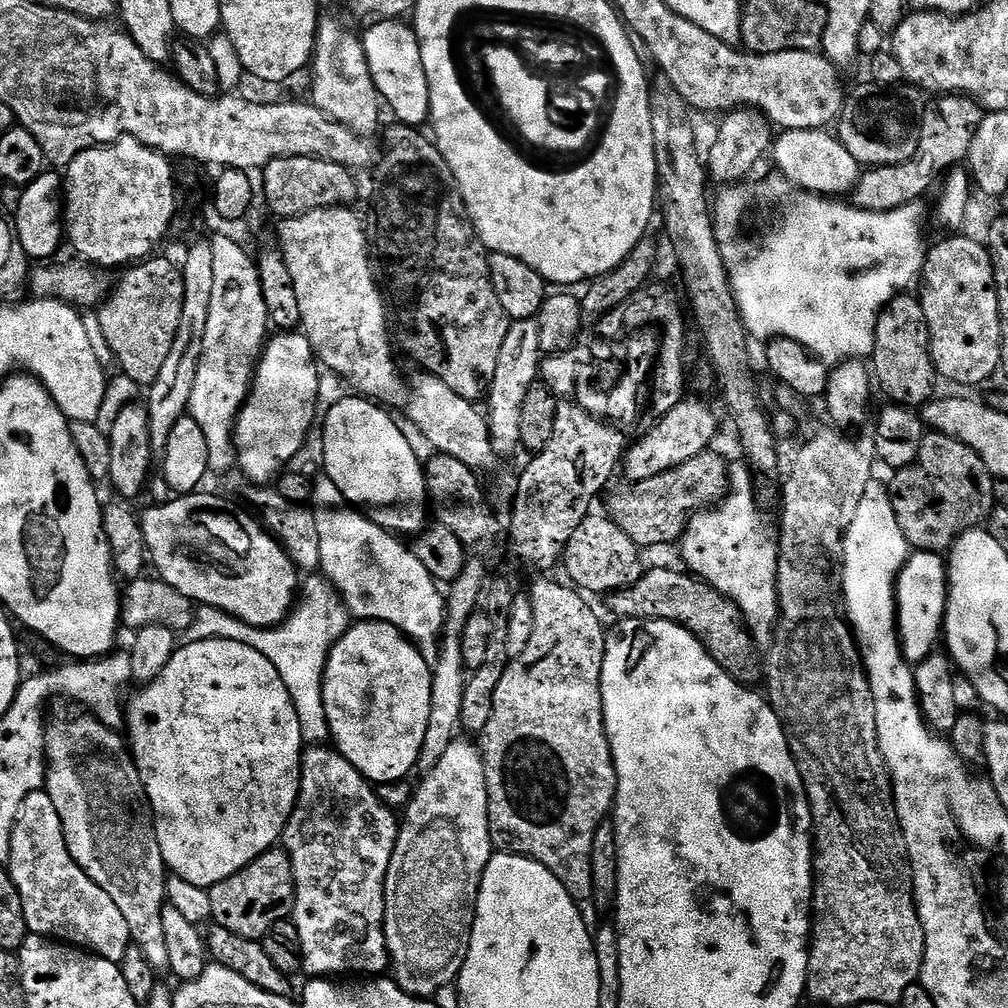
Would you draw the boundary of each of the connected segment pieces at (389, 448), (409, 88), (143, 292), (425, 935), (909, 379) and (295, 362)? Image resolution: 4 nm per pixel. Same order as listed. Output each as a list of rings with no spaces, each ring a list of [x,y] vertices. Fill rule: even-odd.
[[[351,394],[330,407],[324,420],[322,436],[322,458],[325,477],[330,479],[343,492],[344,499],[353,507],[370,510],[376,524],[388,531],[402,536],[417,535],[427,525],[428,518],[428,480],[423,461],[419,460],[405,432],[385,407],[358,394]]]
[[[380,18],[377,24],[362,32],[366,62],[374,78],[381,101],[393,112],[401,124],[423,126],[429,123],[430,86],[426,82],[426,70],[422,70],[422,50],[418,46],[416,29],[411,23],[403,24],[400,18]]]
[[[157,255],[135,266],[120,281],[115,281],[110,295],[99,305],[102,334],[110,346],[119,371],[129,376],[137,386],[150,386],[162,371],[178,322],[182,318],[184,274],[179,263]],[[157,259],[157,260],[156,260]]]
[[[457,738],[447,748],[446,754],[438,758],[438,766],[434,766],[432,772],[423,777],[420,789],[412,796],[404,816],[402,812],[402,823],[400,833],[394,846],[394,854],[390,858],[390,870],[386,874],[384,883],[384,937],[390,957],[390,972],[397,986],[406,994],[419,996],[421,998],[435,997],[435,992],[443,990],[447,984],[455,985],[460,978],[460,971],[466,962],[466,954],[470,950],[470,938],[474,930],[474,918],[476,917],[476,903],[482,886],[482,874],[486,866],[492,861],[494,845],[492,843],[492,831],[488,825],[488,787],[486,786],[486,766],[484,765],[484,754],[479,743],[471,744],[468,740]]]
[[[912,294],[895,296],[881,312],[876,323],[876,345],[870,357],[878,388],[894,404],[923,406],[937,395],[938,373],[932,365],[932,349],[928,338],[928,323],[924,307]]]
[[[284,330],[276,335],[280,336],[273,335],[265,343],[264,351],[260,353],[260,359],[254,369],[254,383],[248,398],[236,415],[234,439],[238,468],[244,471],[244,480],[253,485],[271,485],[281,475],[279,472],[283,470],[284,464],[290,463],[303,450],[304,443],[308,440],[308,431],[316,420],[316,399],[320,396],[321,369],[318,367],[316,354],[312,351],[312,343],[300,330]]]

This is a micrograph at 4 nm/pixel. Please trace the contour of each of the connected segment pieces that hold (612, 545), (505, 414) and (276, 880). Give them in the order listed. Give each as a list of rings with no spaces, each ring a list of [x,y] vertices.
[[[594,512],[587,516],[567,542],[562,566],[566,568],[567,579],[581,591],[610,594],[633,585],[644,576],[646,569],[640,554],[641,549],[610,516]]]
[[[535,319],[518,320],[509,323],[506,342],[498,354],[498,370],[494,370],[494,382],[488,389],[486,415],[488,417],[488,434],[492,443],[501,453],[517,450],[522,434],[522,412],[526,396],[537,383],[540,375],[542,353],[538,340],[539,323]]]
[[[277,846],[250,862],[238,874],[207,889],[208,908],[212,911],[215,927],[231,930],[242,938],[263,941],[266,930],[274,922],[282,922],[292,915],[296,904],[294,870],[287,852]]]

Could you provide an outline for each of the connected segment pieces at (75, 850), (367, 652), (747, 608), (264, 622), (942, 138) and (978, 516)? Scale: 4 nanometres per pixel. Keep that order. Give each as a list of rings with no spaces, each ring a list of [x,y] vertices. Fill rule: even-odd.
[[[60,708],[56,713],[51,713],[50,719],[47,721],[44,729],[44,755],[46,757],[46,790],[50,794],[50,802],[54,802],[54,810],[58,810],[58,818],[62,818],[62,830],[66,838],[66,846],[70,850],[70,854],[74,858],[74,862],[78,862],[80,869],[86,873],[94,883],[102,886],[102,890],[106,890],[106,894],[110,894],[110,898],[114,898],[114,906],[118,906],[118,910],[122,910],[122,918],[126,918],[126,926],[130,926],[130,934],[132,935],[132,944],[142,950],[142,954],[146,958],[146,962],[150,962],[150,966],[157,970],[168,968],[170,962],[170,953],[166,950],[166,933],[162,926],[162,910],[166,907],[164,900],[164,876],[166,877],[166,869],[164,859],[162,858],[162,846],[158,846],[158,834],[156,833],[156,819],[152,816],[152,804],[148,800],[146,790],[142,786],[142,778],[136,769],[136,761],[133,760],[129,745],[126,743],[125,737],[121,735],[117,729],[107,728],[101,720],[96,719],[91,714],[83,714],[84,716],[75,716],[72,712]]]
[[[362,620],[353,623],[344,631],[342,638],[338,638],[338,642],[330,650],[330,658],[326,662],[326,670],[324,671],[324,705],[326,706],[330,740],[336,751],[341,756],[346,757],[367,780],[372,781],[373,785],[396,784],[399,780],[406,779],[412,771],[414,773],[417,771],[422,754],[422,741],[426,739],[426,722],[430,722],[432,669],[433,665],[428,664],[426,658],[422,658],[420,649],[407,636],[403,636],[397,628],[381,620]]]
[[[739,462],[740,464],[733,463],[730,468],[730,491],[719,504],[707,509],[701,510],[693,516],[692,520],[688,523],[688,529],[684,531],[684,537],[678,541],[681,550],[682,558],[685,560],[686,569],[691,575],[695,576],[697,580],[705,580],[710,587],[718,590],[726,598],[730,598],[734,603],[740,607],[744,620],[748,624],[748,629],[752,631],[752,636],[755,638],[757,645],[768,646],[771,645],[776,634],[776,621],[780,618],[780,599],[776,593],[776,571],[778,570],[778,562],[780,561],[780,546],[778,543],[777,533],[768,524],[763,524],[760,521],[761,505],[756,499],[756,490],[754,487],[754,476],[750,471],[747,463]]]
[[[200,490],[195,494],[177,495],[169,500],[167,504],[149,506],[150,508],[142,512],[140,525],[144,531],[144,541],[148,547],[151,563],[153,565],[156,563],[155,575],[159,579],[165,580],[170,586],[174,586],[174,590],[178,590],[178,594],[186,594],[186,598],[190,598],[197,605],[206,608],[217,608],[255,628],[272,628],[275,624],[280,624],[283,620],[287,620],[293,611],[294,601],[298,596],[298,580],[296,584],[298,569],[295,562],[289,556],[287,549],[283,547],[279,540],[274,538],[272,532],[247,507],[241,506],[242,508],[239,508],[238,505],[231,504],[230,501],[223,500],[220,496],[211,496],[210,493],[204,491]]]
[[[944,94],[936,104],[936,113],[924,121],[920,148],[905,164],[890,168],[869,167],[861,175],[854,189],[855,207],[871,212],[889,212],[907,204],[915,204],[928,192],[932,183],[939,181],[949,170],[963,165],[974,142],[974,134],[984,121],[986,112],[979,100],[963,94]]]
[[[929,431],[916,461],[893,476],[890,495],[894,514],[902,534],[917,552],[947,553],[963,532],[979,529],[998,504],[998,484],[986,462],[970,446],[941,432]]]

